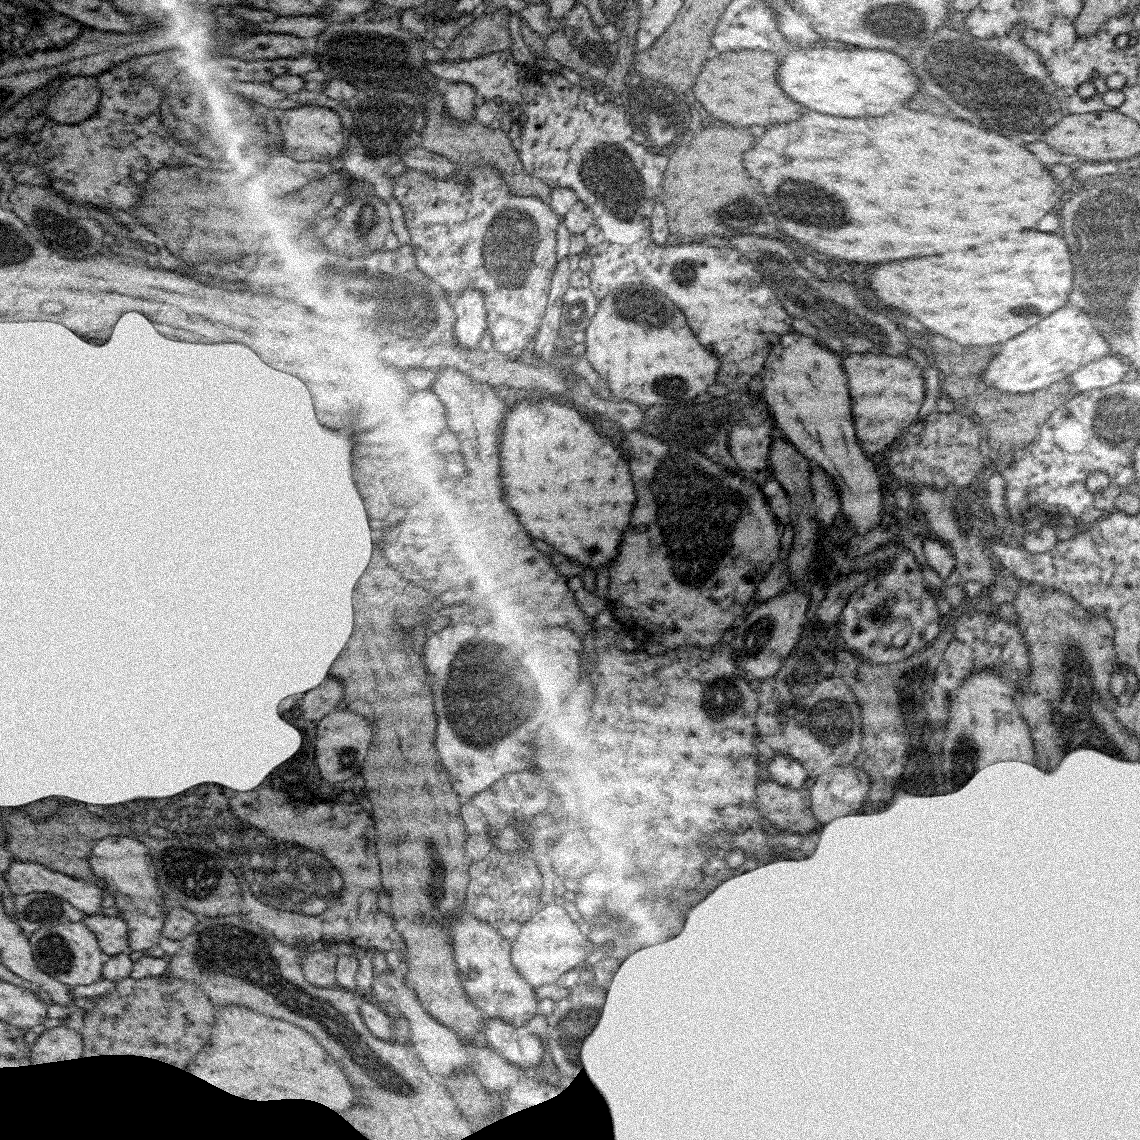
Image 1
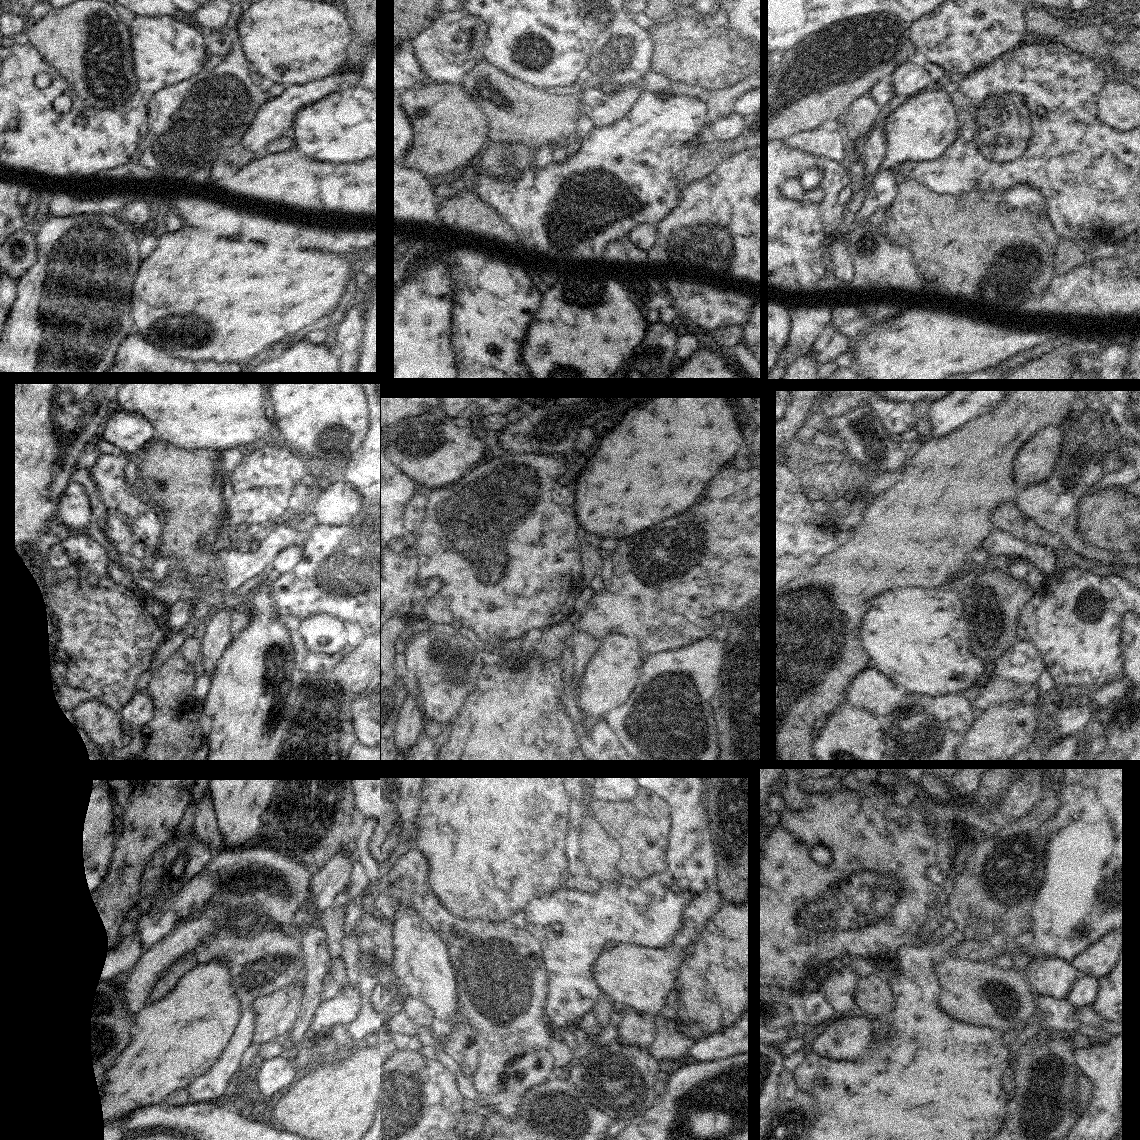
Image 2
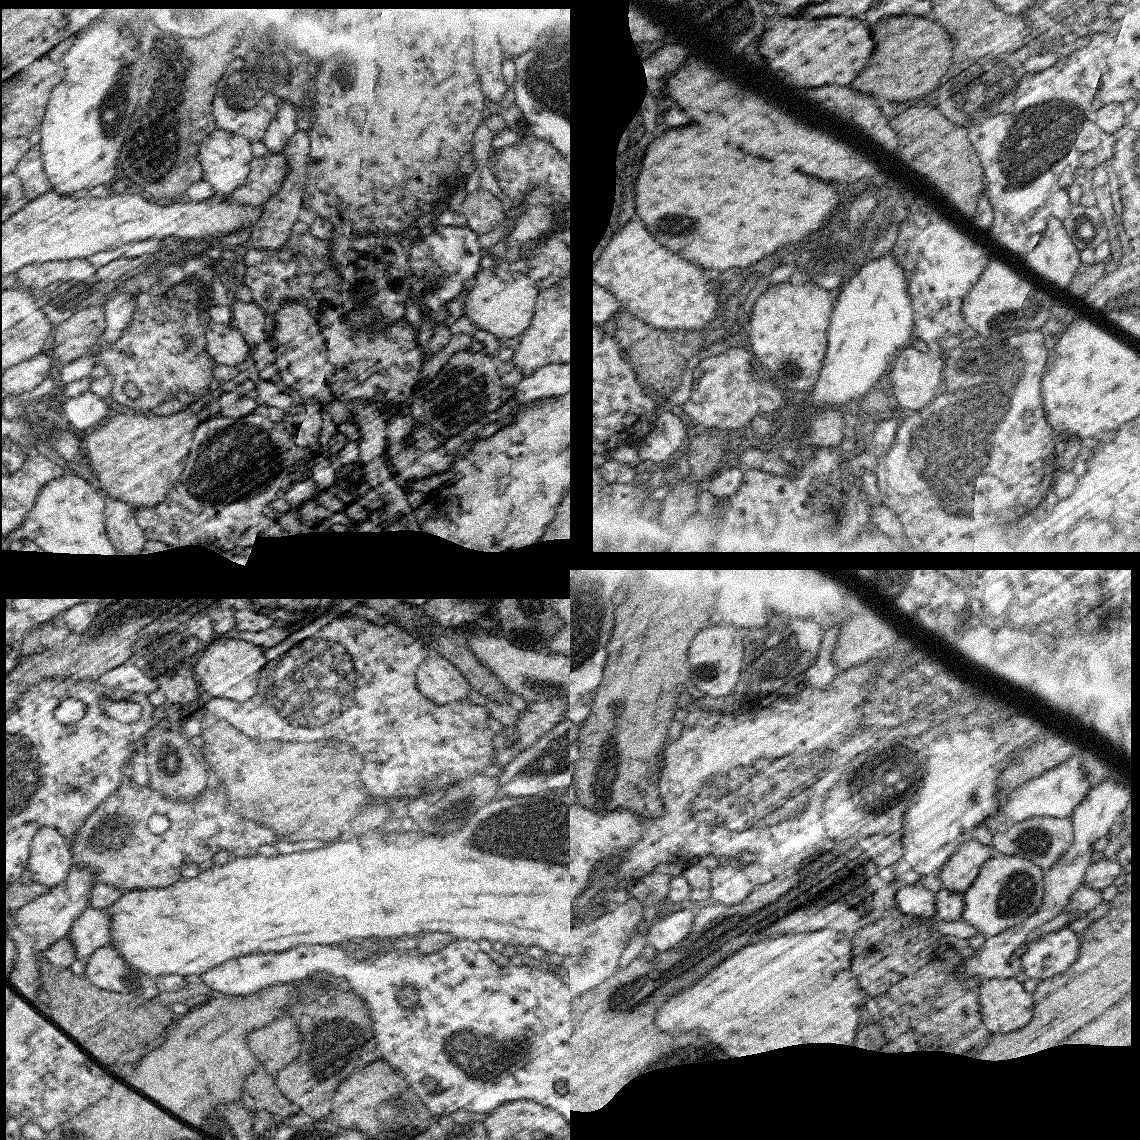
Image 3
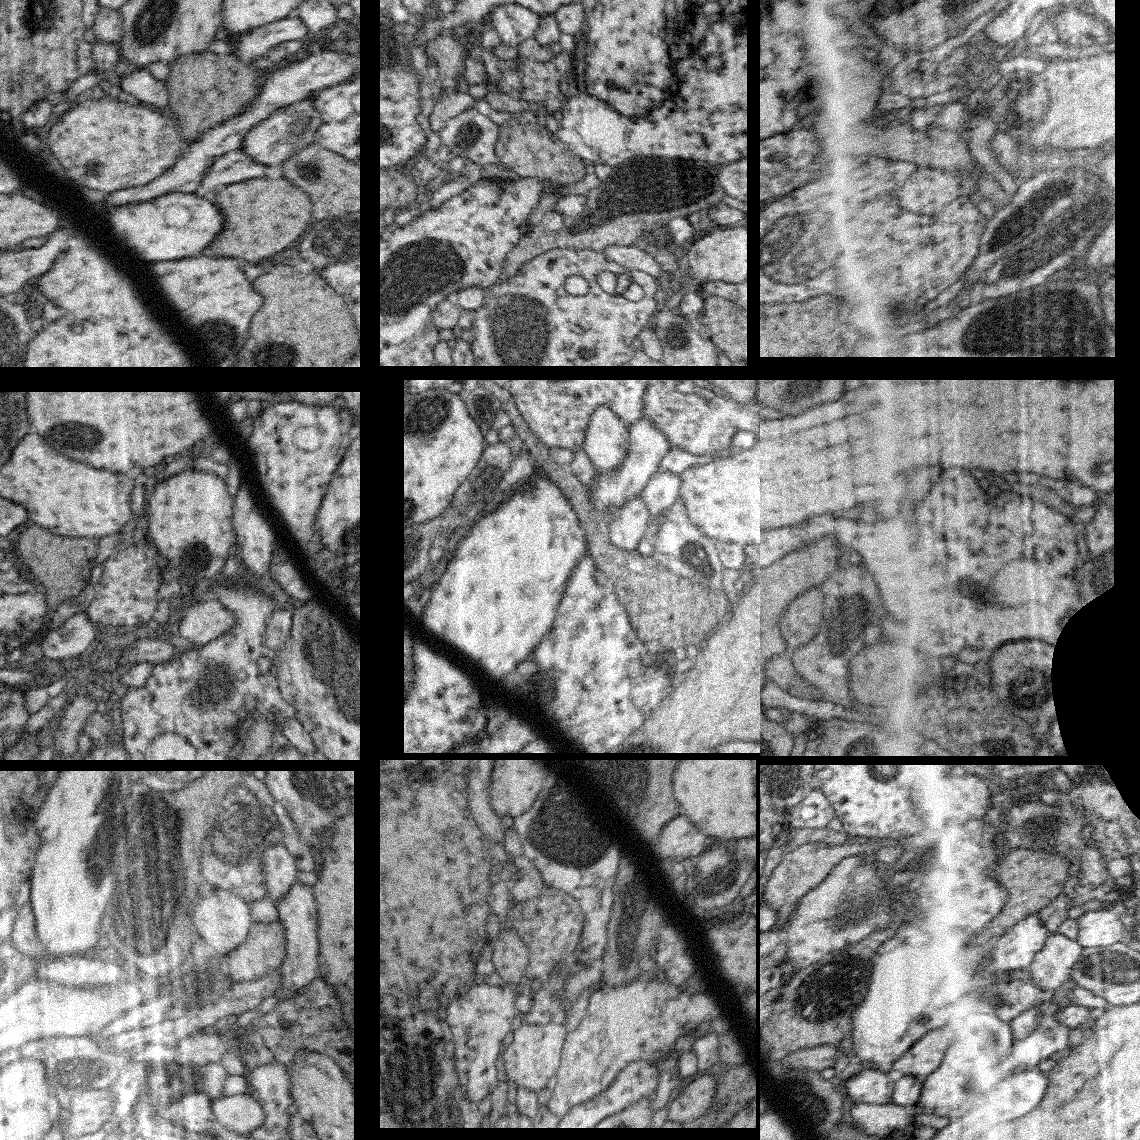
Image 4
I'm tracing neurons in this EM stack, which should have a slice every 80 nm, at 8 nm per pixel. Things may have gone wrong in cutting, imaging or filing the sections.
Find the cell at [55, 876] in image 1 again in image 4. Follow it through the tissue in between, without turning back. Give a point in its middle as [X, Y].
[1014, 950]

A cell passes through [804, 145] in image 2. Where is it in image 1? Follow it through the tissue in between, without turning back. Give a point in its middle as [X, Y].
[418, 158]

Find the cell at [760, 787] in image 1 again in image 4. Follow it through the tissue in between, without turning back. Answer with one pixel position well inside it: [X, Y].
[259, 956]

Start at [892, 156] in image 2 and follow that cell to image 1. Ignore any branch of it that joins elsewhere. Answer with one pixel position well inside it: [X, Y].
[312, 134]

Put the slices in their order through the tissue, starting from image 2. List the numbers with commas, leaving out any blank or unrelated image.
2, 4, 3, 1

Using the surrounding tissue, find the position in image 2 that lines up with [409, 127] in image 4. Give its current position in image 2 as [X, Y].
[559, 42]

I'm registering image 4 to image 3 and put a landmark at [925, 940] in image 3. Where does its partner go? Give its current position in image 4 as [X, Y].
[885, 1128]

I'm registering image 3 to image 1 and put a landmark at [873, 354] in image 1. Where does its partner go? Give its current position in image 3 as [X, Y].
[805, 288]

